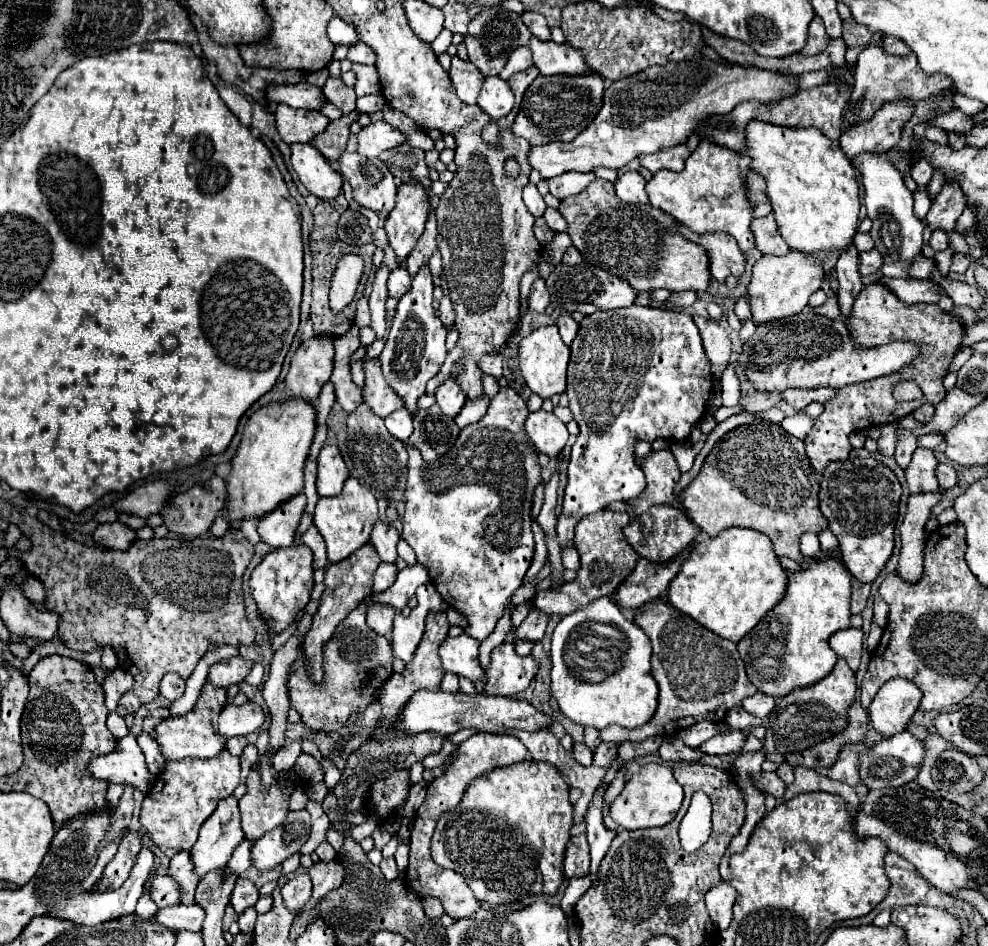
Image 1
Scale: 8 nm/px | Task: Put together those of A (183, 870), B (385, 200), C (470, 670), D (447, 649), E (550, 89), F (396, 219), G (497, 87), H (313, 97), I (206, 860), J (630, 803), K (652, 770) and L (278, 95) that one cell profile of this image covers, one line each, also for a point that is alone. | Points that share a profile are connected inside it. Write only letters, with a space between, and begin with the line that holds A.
A
B
C D
E
F
G
H L
I
J K

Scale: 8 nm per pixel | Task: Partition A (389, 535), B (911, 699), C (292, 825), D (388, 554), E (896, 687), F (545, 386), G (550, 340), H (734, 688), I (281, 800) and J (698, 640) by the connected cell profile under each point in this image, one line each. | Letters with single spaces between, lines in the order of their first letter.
A D
B E
C
F G
H J
I

